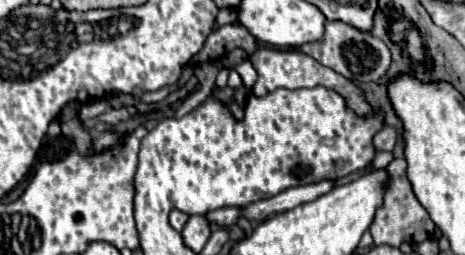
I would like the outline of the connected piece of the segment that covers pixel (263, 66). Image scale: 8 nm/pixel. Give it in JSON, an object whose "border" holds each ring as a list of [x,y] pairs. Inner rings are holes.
{"border":[[[264,46],[264,48],[258,48],[254,54],[248,56],[248,60],[252,62],[252,66],[256,68],[258,72],[258,80],[252,88],[252,92],[256,96],[266,96],[268,92],[276,90],[276,88],[290,88],[290,90],[296,90],[296,88],[314,88],[314,86],[324,86],[324,88],[332,88],[336,92],[340,92],[346,100],[348,100],[348,106],[360,114],[360,116],[368,116],[372,106],[364,100],[362,92],[344,76],[336,74],[334,70],[322,66],[318,60],[314,60],[312,56],[308,54],[302,54],[302,52],[282,52],[282,50],[276,50],[276,48],[270,48],[270,46]]]}

